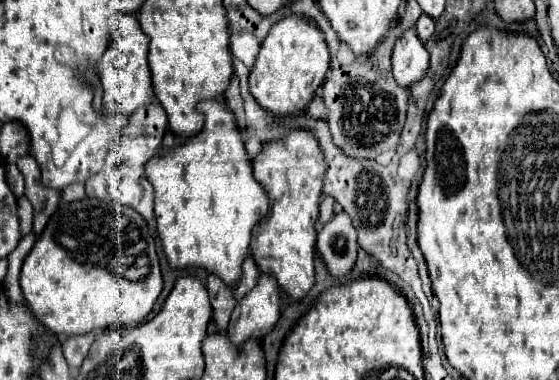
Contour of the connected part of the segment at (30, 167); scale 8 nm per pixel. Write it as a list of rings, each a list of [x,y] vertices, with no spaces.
[[[33,156],[19,158],[17,166],[19,166],[21,174],[25,176],[25,196],[31,200],[31,204],[35,208],[33,232],[39,236],[41,230],[45,228],[47,220],[51,218],[51,214],[57,210],[57,206],[61,202],[61,192],[41,184],[41,168]]]

